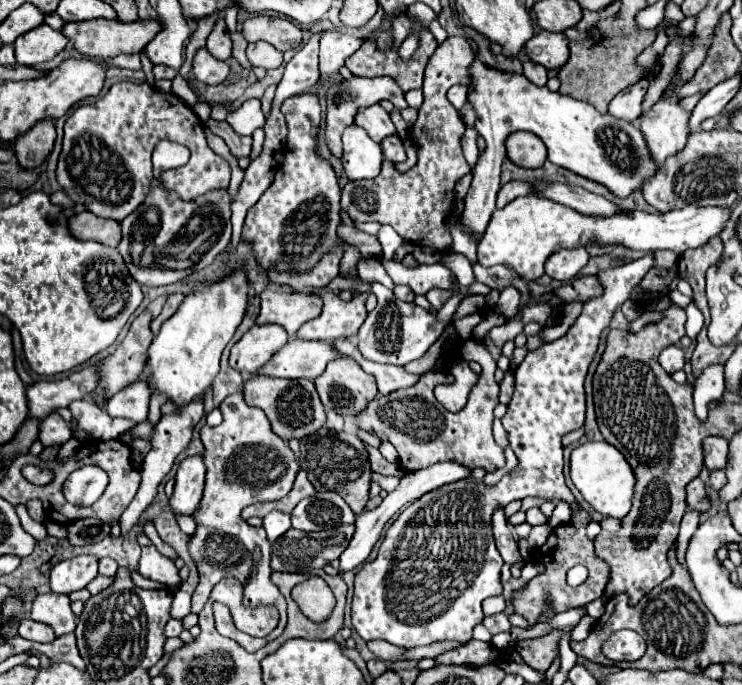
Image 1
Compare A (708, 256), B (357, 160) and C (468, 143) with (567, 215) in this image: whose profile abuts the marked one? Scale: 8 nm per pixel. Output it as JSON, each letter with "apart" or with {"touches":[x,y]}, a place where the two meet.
{"A":{"touches":[698,247]},"B":"apart","C":"apart"}

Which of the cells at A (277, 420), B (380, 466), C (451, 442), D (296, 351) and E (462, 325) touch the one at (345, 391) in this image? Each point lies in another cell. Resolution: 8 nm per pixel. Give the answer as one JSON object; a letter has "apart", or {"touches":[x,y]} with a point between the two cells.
{"A":{"touches":[318,396]},"B":"apart","C":{"touches":[365,405]},"D":{"touches":[326,366]},"E":"apart"}

